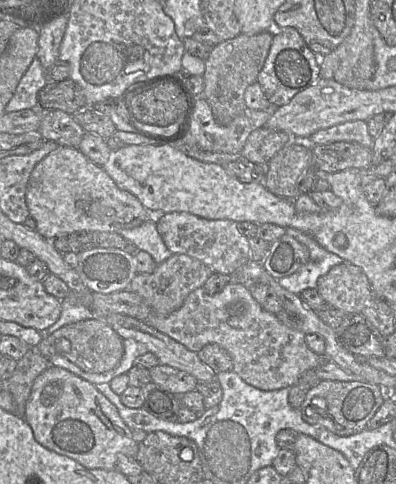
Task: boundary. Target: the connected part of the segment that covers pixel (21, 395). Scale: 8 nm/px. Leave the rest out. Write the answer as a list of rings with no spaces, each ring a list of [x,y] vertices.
[[[36,351],[28,352],[17,361],[17,367],[12,376],[2,383],[17,404],[17,413],[23,417],[25,405],[30,397],[31,389],[36,378],[51,365],[50,360]]]

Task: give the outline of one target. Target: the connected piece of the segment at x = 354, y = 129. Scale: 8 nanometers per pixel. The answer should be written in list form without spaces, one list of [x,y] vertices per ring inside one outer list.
[[[367,121],[345,122],[313,133],[308,139],[309,145],[332,144],[335,142],[355,142],[371,148],[374,138],[368,132]]]

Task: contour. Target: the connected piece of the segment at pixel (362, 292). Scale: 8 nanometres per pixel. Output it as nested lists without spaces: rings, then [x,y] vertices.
[[[348,262],[333,266],[321,276],[317,291],[326,304],[348,314],[361,313],[376,298],[364,271]]]

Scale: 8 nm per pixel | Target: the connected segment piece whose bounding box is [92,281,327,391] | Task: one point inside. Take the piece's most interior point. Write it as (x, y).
(268, 355)

